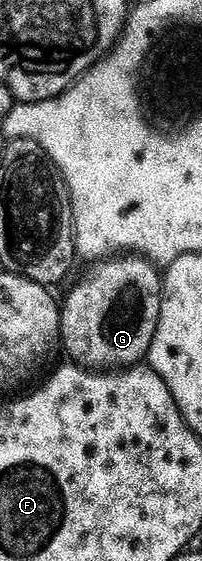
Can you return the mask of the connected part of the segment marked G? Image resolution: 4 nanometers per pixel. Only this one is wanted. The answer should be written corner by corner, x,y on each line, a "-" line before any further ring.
114,255
90,269
60,306
59,341
69,352
68,360
94,371
120,371
142,364
159,327
162,270
140,255

